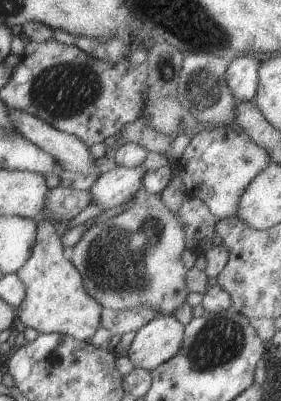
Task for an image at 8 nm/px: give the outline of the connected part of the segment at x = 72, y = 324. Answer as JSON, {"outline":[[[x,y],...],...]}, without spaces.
{"outline":[[[52,220],[37,226],[33,254],[17,274],[26,286],[26,299],[17,310],[26,327],[38,330],[38,333],[66,334],[80,341],[90,341],[96,334],[104,309],[87,294],[82,276],[71,262]]]}

